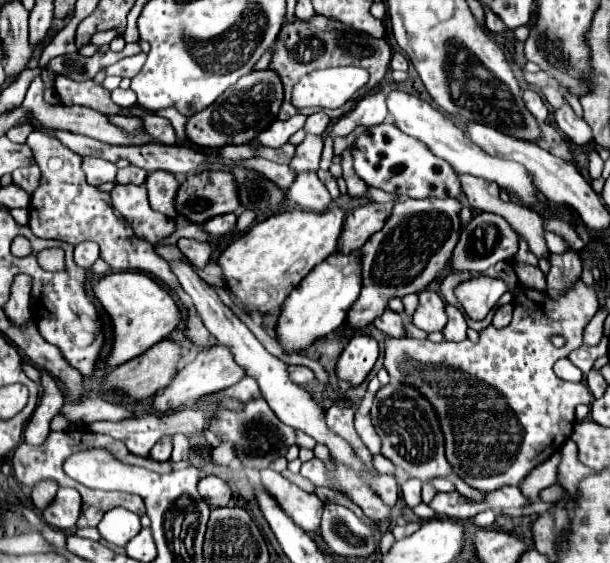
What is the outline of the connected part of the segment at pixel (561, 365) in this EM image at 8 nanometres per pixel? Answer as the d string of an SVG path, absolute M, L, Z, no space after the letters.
M567 358L557 360L554 364L553 370L559 378L569 380L569 382L581 382L581 378L583 378L581 370L579 370L575 364L571 364Z

